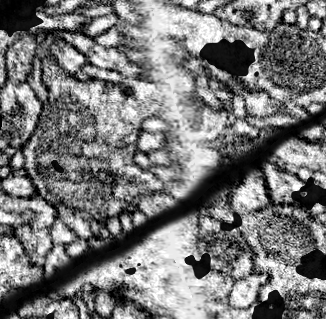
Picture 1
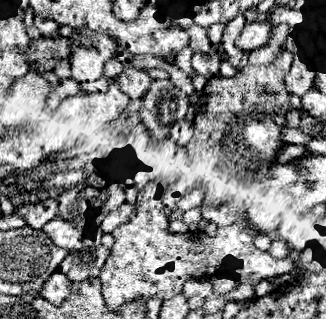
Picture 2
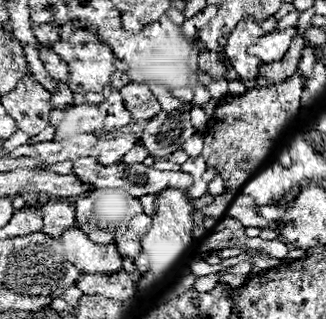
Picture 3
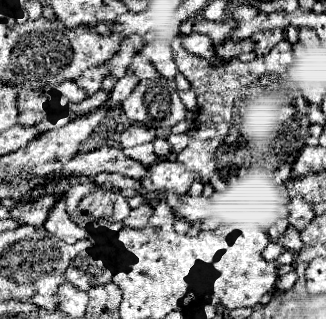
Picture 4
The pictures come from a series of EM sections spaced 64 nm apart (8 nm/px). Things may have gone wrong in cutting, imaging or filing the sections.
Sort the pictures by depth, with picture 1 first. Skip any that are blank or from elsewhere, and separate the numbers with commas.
1, 4, 2, 3

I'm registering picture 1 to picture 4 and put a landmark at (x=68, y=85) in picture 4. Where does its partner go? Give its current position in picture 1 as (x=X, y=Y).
(x=269, y=94)

